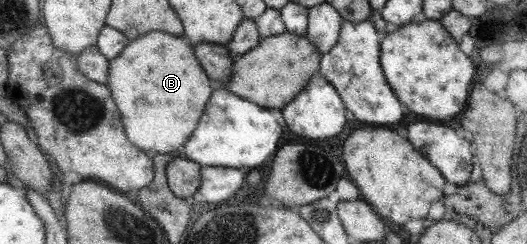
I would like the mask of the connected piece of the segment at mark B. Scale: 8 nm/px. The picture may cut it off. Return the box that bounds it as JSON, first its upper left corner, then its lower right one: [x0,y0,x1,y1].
[106,31,215,154]

